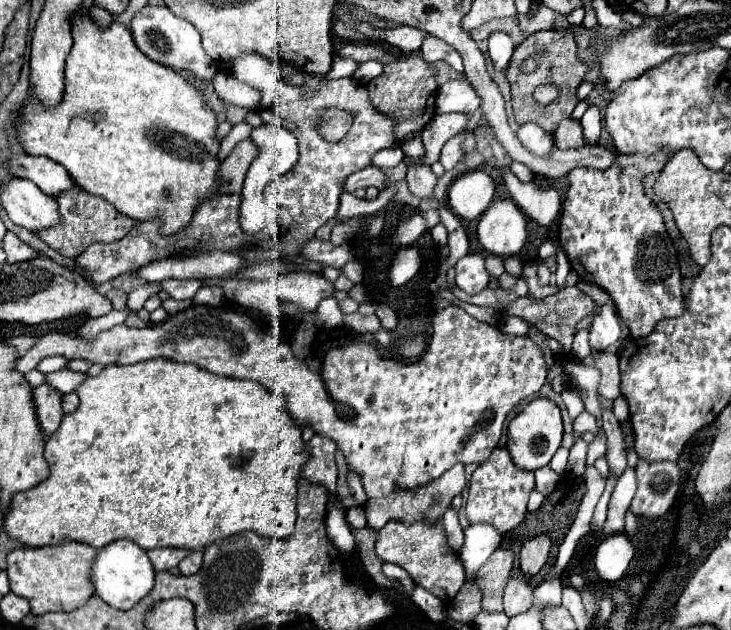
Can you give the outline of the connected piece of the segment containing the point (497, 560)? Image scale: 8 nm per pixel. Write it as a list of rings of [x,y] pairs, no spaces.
[[[497,549],[483,563],[475,581],[483,589],[483,611],[495,613],[503,611],[503,591],[513,569],[513,553]]]

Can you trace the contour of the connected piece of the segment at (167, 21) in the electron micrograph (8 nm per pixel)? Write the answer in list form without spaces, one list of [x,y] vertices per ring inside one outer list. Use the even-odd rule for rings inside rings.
[[[147,5],[143,7],[141,11],[135,13],[135,17],[131,19],[131,33],[133,33],[133,39],[137,43],[137,47],[153,61],[161,63],[161,65],[167,65],[171,69],[187,69],[191,73],[195,73],[199,79],[205,79],[205,81],[211,81],[215,71],[217,71],[217,63],[205,55],[203,47],[201,47],[201,37],[199,37],[199,31],[189,23],[185,21],[183,17],[177,17],[175,13],[171,13],[167,7],[159,7],[159,5]],[[149,31],[153,33],[159,33],[161,39],[165,41],[165,49],[157,49],[151,41],[149,41]]]

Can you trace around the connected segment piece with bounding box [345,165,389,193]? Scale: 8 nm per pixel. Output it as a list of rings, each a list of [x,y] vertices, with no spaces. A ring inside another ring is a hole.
[[[369,165],[363,171],[357,171],[355,175],[351,175],[351,179],[347,179],[345,191],[351,193],[351,191],[355,191],[359,187],[377,187],[381,191],[381,189],[385,189],[387,183],[389,181],[387,181],[387,175],[383,173],[383,169],[379,169],[375,165]]]

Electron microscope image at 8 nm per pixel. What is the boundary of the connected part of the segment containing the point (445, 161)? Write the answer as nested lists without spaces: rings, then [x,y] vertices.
[[[457,137],[451,143],[447,143],[447,147],[443,147],[439,161],[445,167],[445,171],[451,171],[457,165],[457,161],[461,159],[461,141],[463,141],[463,137]]]

